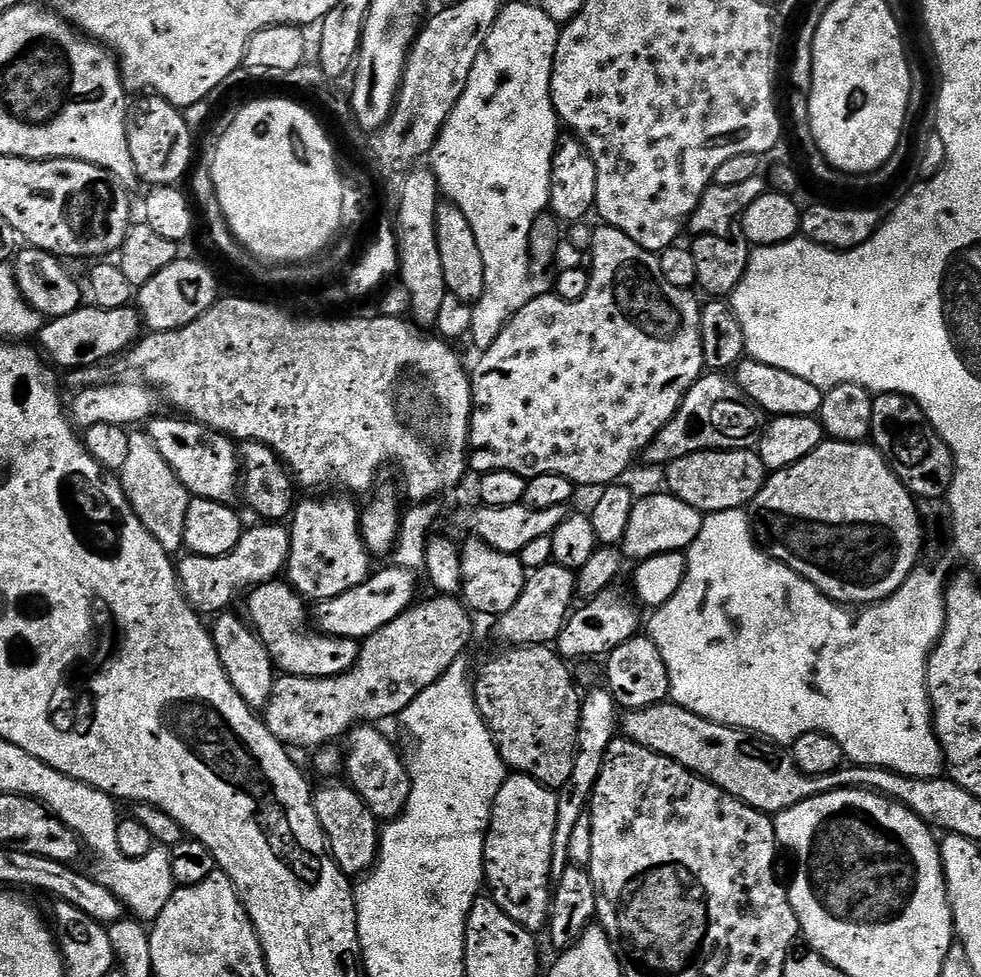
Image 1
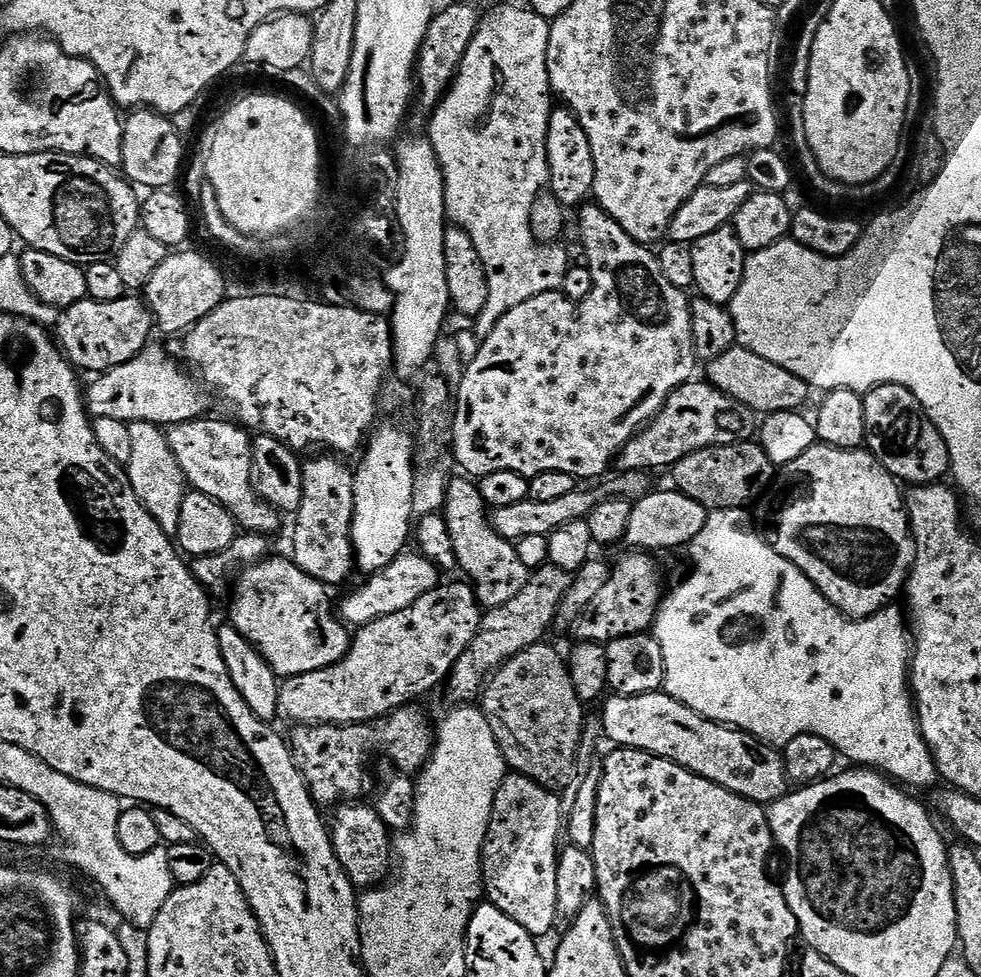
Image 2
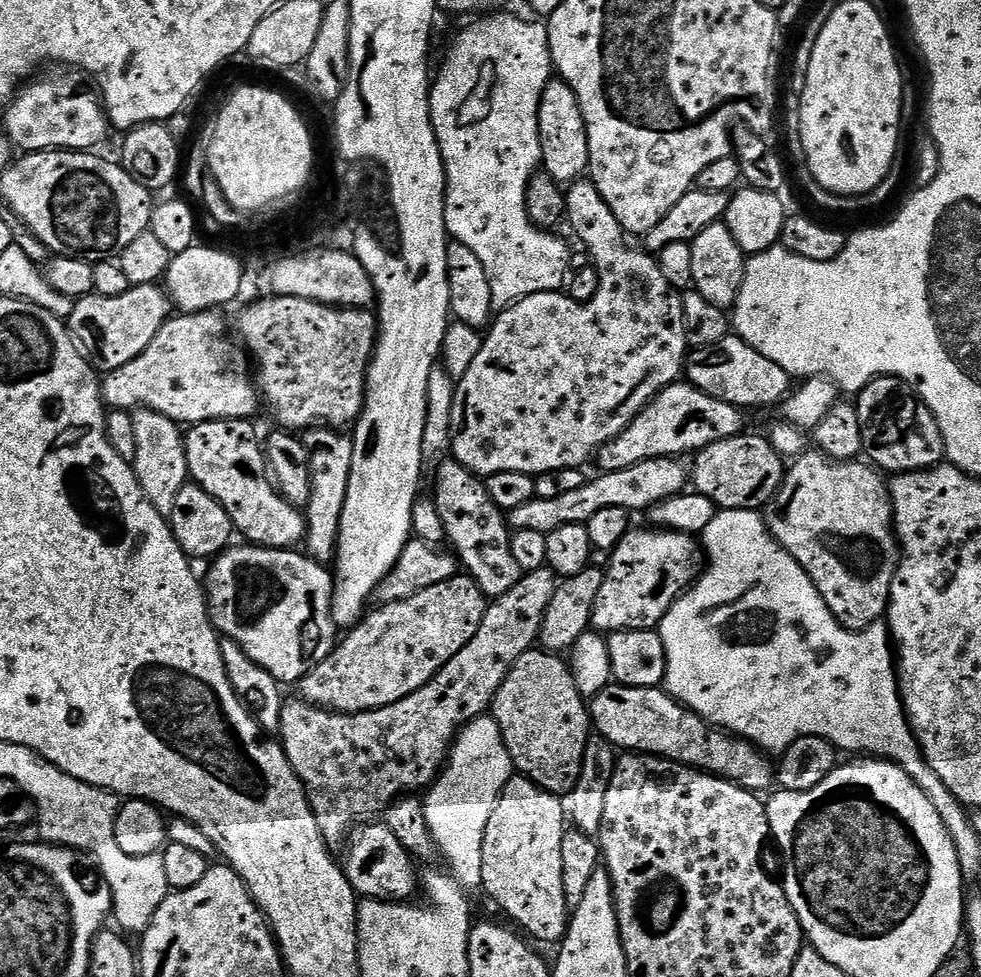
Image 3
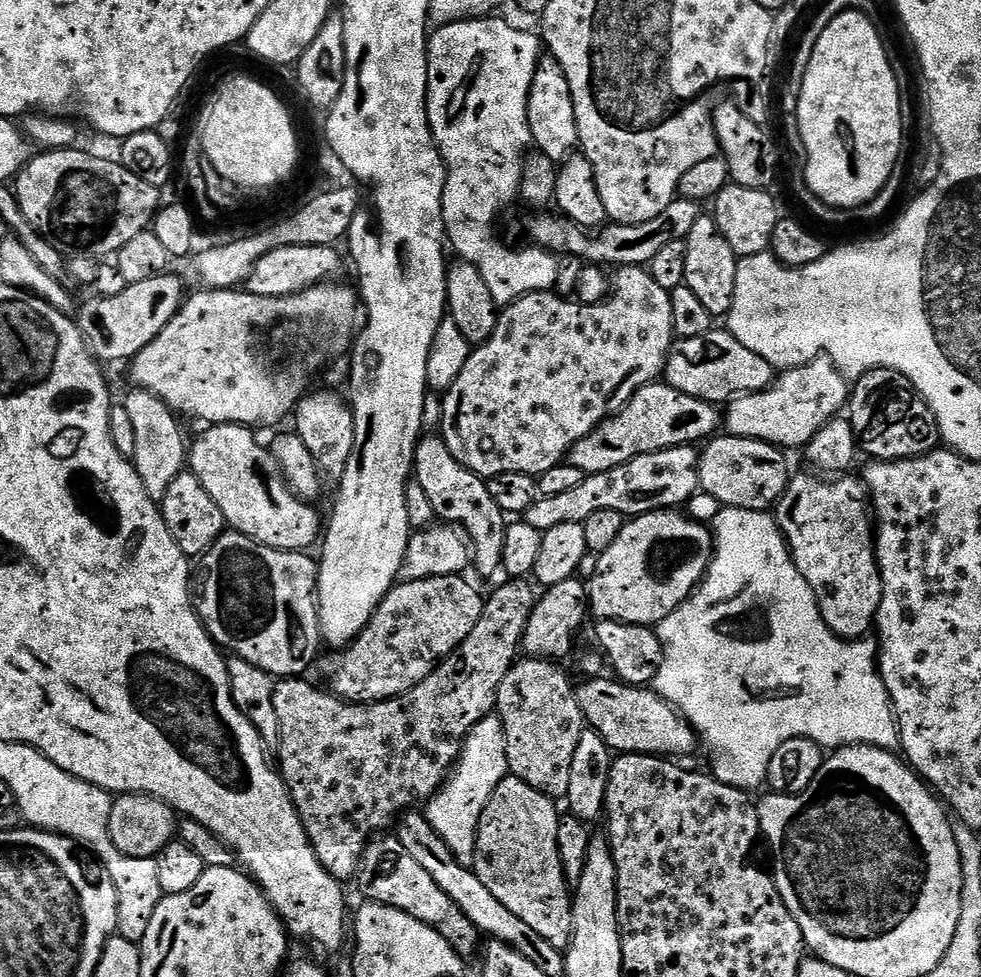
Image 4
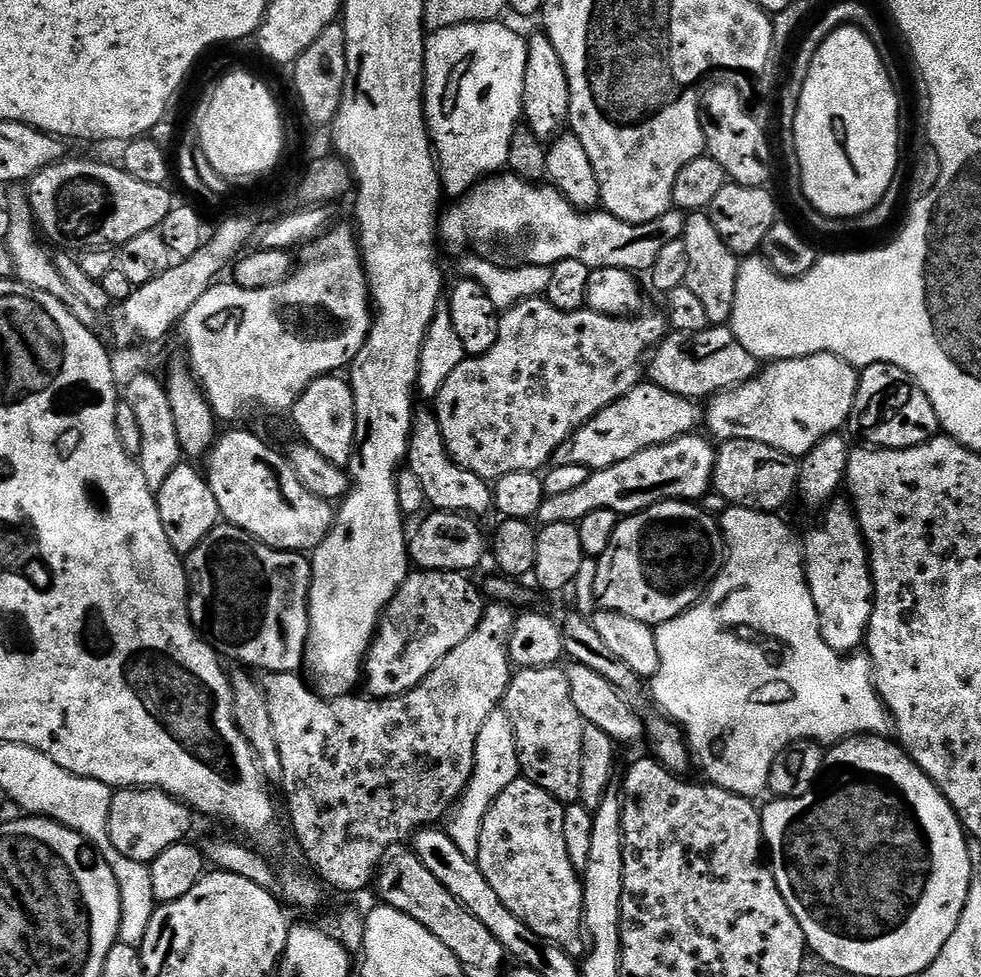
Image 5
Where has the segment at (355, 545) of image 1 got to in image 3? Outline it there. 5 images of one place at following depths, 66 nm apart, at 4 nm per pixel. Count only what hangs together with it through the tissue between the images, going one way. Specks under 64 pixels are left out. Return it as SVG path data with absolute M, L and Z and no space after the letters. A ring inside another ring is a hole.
M317 426L307 429L302 439L304 447L308 449L308 469L312 475L312 489L306 509L306 527L302 544L307 555L317 563L328 566L336 559L342 508L346 506L346 486L350 486L350 462L354 458L352 438L351 435L341 434L331 428Z

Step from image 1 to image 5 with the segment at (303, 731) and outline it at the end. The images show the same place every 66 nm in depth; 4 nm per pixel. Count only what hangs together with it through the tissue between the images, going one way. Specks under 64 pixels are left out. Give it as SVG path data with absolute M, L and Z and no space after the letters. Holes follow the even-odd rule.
M409 571L392 601L385 606L364 658L362 684L375 699L389 700L391 696L402 696L418 686L454 646L466 642L466 638L474 634L486 600L481 589L477 585L476 589L468 579L463 572Z

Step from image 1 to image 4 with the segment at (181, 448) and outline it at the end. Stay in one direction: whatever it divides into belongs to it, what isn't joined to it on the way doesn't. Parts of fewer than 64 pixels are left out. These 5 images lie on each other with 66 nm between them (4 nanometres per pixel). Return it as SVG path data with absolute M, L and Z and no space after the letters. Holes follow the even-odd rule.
M213 424L203 430L190 444L190 470L206 486L206 494L218 502L225 525L274 550L311 549L311 544L321 539L322 516L320 520L313 505L292 493L271 451L256 441L257 433L243 424Z

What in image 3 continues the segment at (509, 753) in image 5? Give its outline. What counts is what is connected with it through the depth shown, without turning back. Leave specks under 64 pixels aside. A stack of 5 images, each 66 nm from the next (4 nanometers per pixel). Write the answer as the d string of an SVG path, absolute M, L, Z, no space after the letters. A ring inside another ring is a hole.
M491 715L478 716L460 729L446 761L446 767L423 797L426 822L432 841L436 843L442 860L444 856L445 862L452 867L454 879L479 882L482 878L482 838L486 838L486 822L490 822L490 814L494 814L494 806L506 782L512 779L513 775L512 759L498 730L498 722L492 719Z

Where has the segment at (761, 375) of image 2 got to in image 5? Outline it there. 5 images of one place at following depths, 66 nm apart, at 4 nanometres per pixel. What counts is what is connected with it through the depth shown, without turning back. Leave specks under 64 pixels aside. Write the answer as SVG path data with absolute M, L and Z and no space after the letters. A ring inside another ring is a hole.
M710 326L706 330L698 330L698 334L669 331L651 353L650 363L646 368L651 383L662 386L662 390L670 390L670 394L686 396L694 401L699 401L700 396L711 398L717 392L727 392L729 388L745 384L755 378L757 371L758 361L750 354L750 350L746 350L746 346L742 346L742 342L738 342L738 338L728 326Z

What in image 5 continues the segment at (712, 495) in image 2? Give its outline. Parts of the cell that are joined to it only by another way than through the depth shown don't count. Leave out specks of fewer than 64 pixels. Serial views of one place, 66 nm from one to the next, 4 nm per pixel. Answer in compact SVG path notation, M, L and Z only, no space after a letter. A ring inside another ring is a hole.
M725 440L716 448L716 465L712 471L712 488L726 498L733 508L749 508L755 512L779 513L779 508L788 504L791 496L797 495L796 483L800 477L800 466L797 457L786 454L782 450L774 450L774 446L766 446L753 440Z

